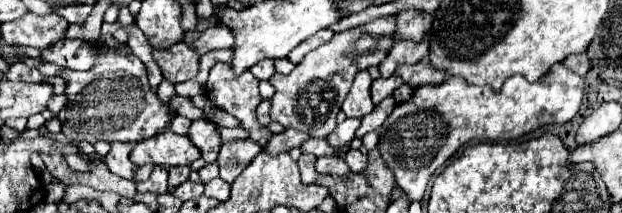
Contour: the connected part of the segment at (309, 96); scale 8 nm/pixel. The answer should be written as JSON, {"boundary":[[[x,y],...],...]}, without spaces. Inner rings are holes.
{"boundary":[[[380,16],[368,24],[338,32],[338,34],[334,34],[334,38],[330,42],[326,42],[326,44],[318,46],[316,50],[312,50],[310,54],[306,54],[304,60],[300,64],[296,64],[296,68],[290,74],[286,74],[286,76],[274,74],[270,78],[270,84],[276,88],[276,92],[270,100],[272,102],[272,110],[270,110],[272,120],[280,122],[284,128],[306,130],[310,136],[318,136],[318,138],[328,136],[336,126],[336,114],[340,112],[340,106],[352,86],[356,72],[370,68],[370,66],[378,66],[386,58],[386,54],[392,48],[392,42],[394,42],[394,28],[396,28],[396,20],[392,16]],[[362,34],[370,34],[372,40],[376,42],[376,48],[368,50],[366,54],[358,54],[358,56],[348,54],[348,46],[358,42],[362,38]]]}

